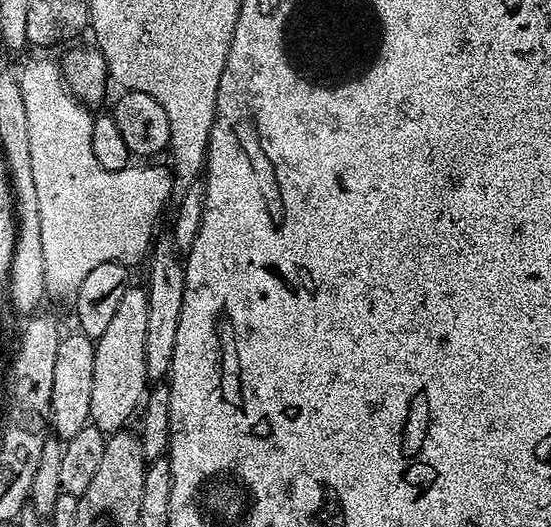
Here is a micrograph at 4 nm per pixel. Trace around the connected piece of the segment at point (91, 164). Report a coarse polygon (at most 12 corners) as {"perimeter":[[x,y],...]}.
{"perimeter":[[54,61],[20,70],[50,298],[146,260],[173,170],[105,171]]}

